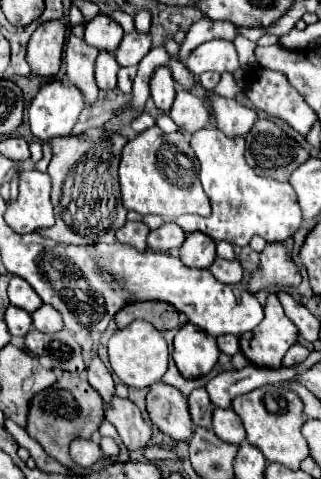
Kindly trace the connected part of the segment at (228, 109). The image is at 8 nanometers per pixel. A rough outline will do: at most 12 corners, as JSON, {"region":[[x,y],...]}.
{"region":[[204,92],[216,128],[228,138],[246,136],[256,112],[236,100]]}

